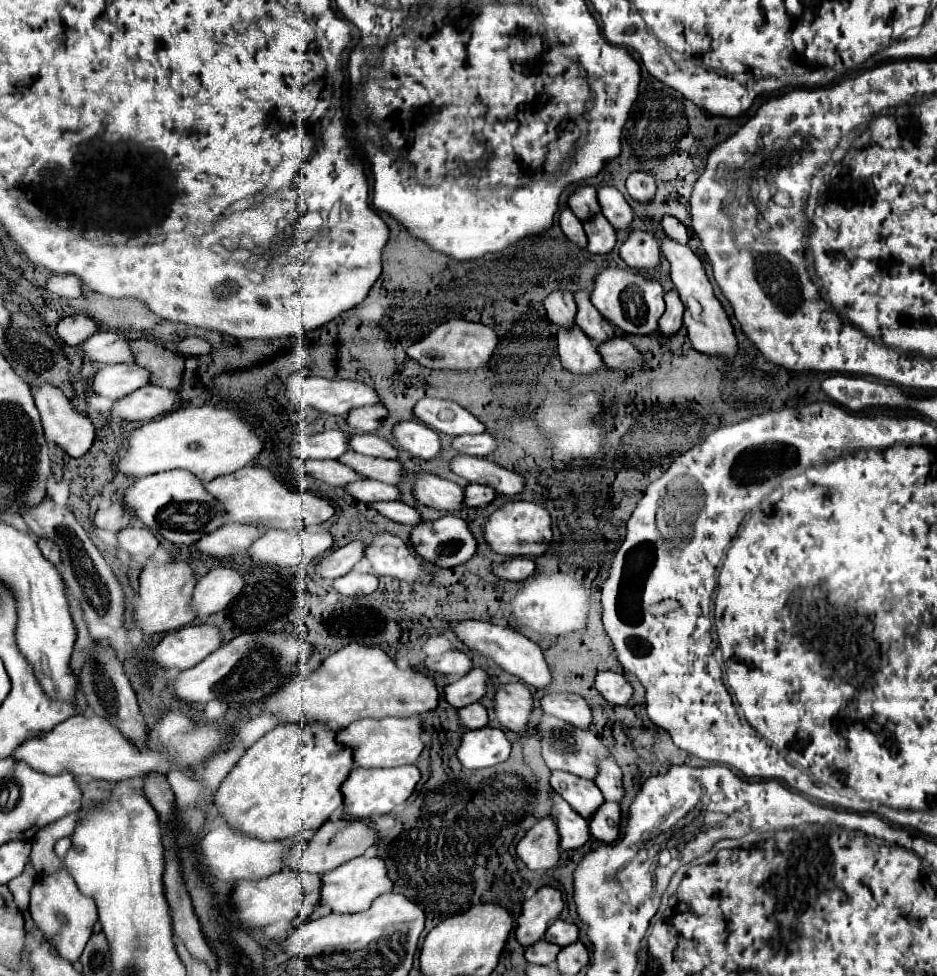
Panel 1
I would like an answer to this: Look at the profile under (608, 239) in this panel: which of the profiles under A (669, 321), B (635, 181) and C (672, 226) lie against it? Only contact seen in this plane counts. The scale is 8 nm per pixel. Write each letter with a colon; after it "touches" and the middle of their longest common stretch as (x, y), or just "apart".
A: apart
B: apart
C: apart

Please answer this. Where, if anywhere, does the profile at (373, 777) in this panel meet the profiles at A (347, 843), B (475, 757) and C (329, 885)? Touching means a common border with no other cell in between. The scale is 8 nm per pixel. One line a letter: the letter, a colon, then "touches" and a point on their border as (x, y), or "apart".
A: touches (356, 818)
B: apart
C: apart

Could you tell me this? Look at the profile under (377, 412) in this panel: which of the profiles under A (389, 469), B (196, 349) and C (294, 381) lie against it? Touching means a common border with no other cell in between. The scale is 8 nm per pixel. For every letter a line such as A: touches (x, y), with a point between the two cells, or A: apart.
A: apart
B: apart
C: touches (361, 406)

